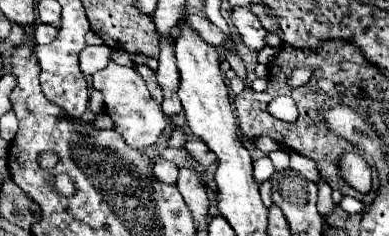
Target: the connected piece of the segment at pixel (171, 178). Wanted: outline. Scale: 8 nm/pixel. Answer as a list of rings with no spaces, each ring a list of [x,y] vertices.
[[[159,157],[157,161],[155,161],[155,173],[157,173],[157,179],[159,181],[165,181],[167,185],[175,185],[175,181],[177,181],[177,165],[173,163],[173,161],[167,161],[167,159],[163,159],[163,157]]]

